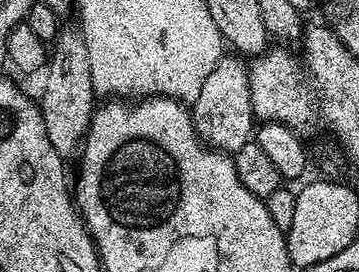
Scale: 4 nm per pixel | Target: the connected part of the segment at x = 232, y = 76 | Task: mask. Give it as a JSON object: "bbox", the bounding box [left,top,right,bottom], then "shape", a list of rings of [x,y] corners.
{"bbox":[192,55,256,155],"shape":[[[224,55],[218,60],[216,67],[212,67],[212,75],[204,79],[200,95],[196,95],[192,102],[192,116],[199,137],[211,149],[232,155],[240,151],[244,143],[252,140],[256,133],[256,118],[252,107],[250,70],[241,56]]]}

